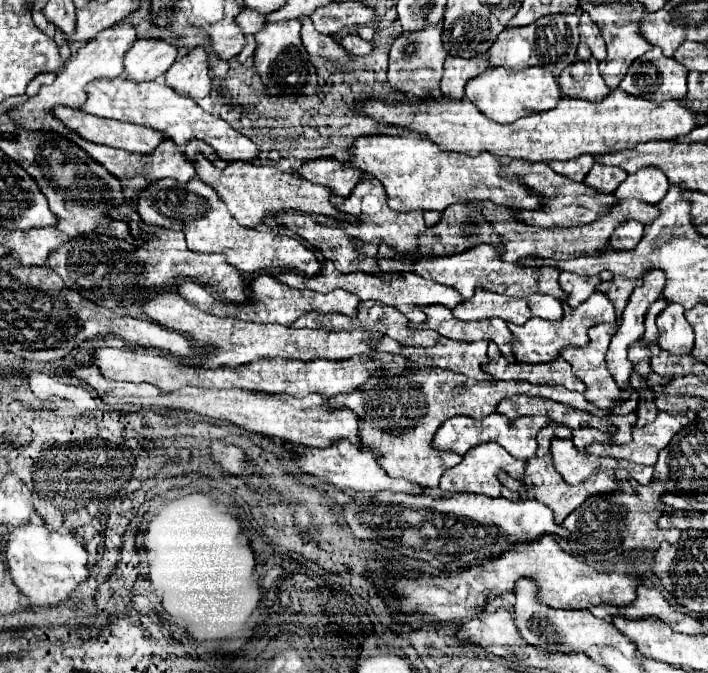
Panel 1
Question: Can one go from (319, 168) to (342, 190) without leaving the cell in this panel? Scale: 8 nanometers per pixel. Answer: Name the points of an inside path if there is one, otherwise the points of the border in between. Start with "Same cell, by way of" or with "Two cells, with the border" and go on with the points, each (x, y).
Same cell, by way of (331, 180)

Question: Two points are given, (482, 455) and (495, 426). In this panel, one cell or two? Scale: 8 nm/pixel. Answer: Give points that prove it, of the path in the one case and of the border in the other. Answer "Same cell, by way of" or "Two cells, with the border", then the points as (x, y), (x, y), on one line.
Two cells, with the border (462, 456), (469, 450), (472, 450), (472, 447), (496, 442), (508, 451), (512, 457), (525, 460)

